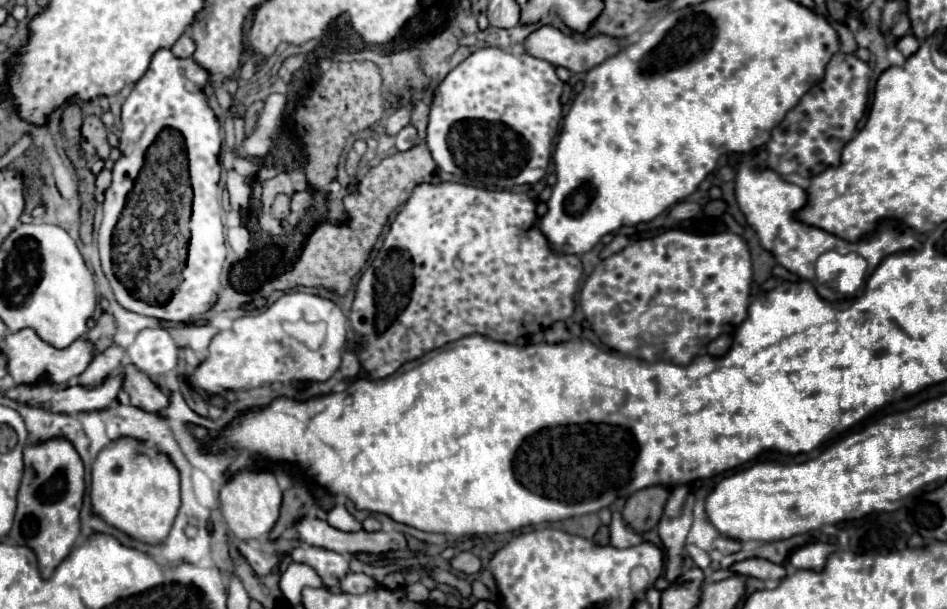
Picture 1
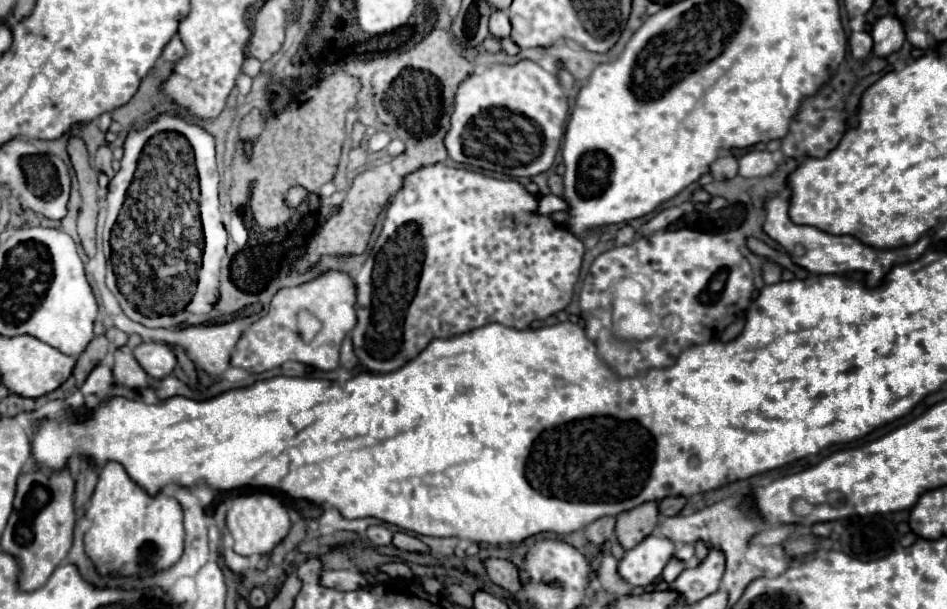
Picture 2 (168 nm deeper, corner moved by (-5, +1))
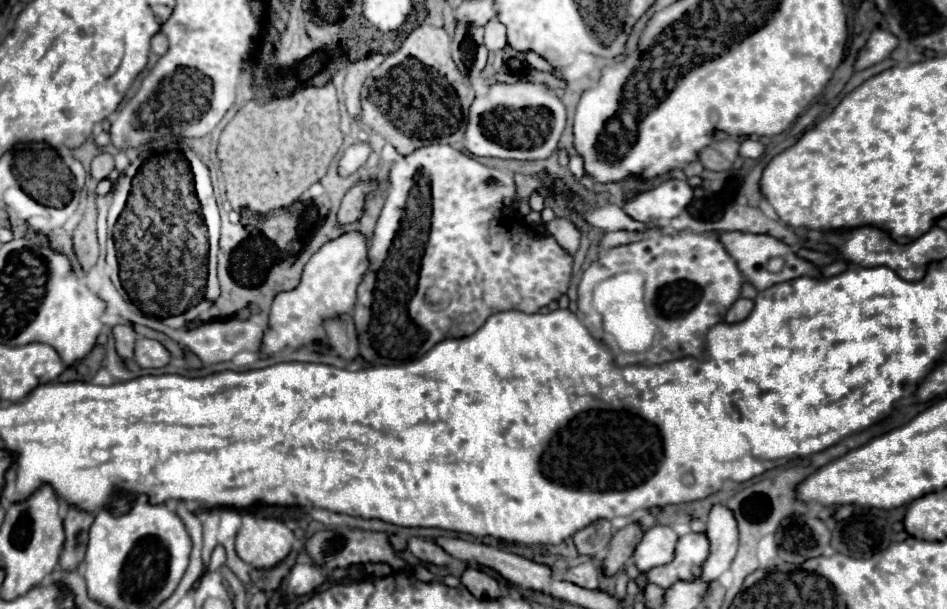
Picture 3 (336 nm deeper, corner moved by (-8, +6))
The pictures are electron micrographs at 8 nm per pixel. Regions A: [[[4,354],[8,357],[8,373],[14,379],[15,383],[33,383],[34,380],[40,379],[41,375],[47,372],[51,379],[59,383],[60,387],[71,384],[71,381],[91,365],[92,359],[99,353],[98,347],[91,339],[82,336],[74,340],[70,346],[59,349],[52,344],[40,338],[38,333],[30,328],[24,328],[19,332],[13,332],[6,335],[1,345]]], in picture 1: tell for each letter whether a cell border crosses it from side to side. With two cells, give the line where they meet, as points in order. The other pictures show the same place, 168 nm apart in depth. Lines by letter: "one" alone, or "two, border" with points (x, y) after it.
A: one

